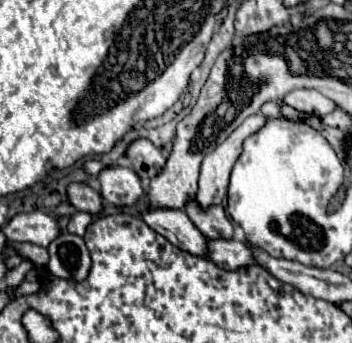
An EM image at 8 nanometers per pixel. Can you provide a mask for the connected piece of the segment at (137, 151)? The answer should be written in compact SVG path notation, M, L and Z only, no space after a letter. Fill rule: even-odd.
M135 139L125 151L125 157L133 163L133 171L139 175L145 193L149 190L151 177L155 177L165 165L165 157L149 139Z

